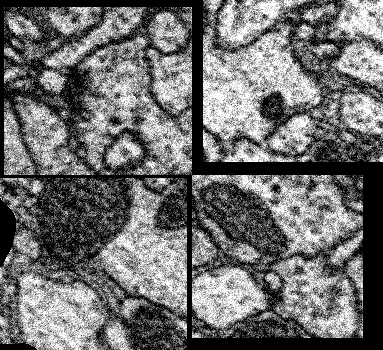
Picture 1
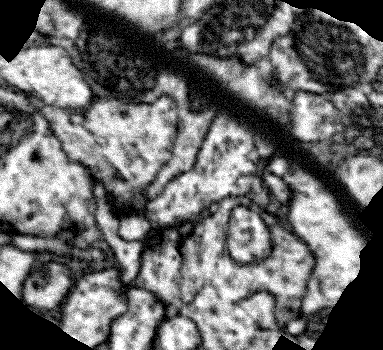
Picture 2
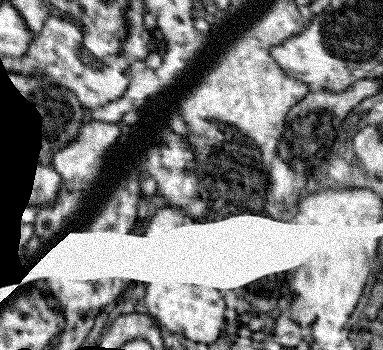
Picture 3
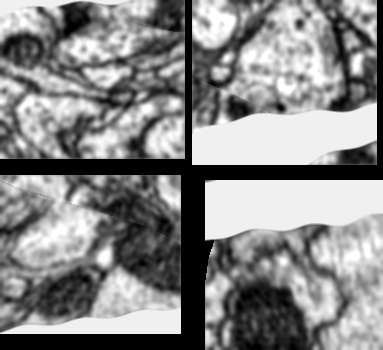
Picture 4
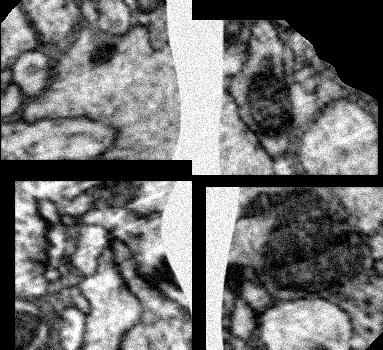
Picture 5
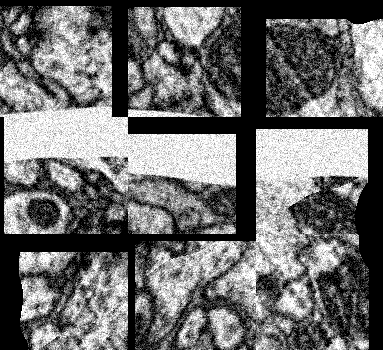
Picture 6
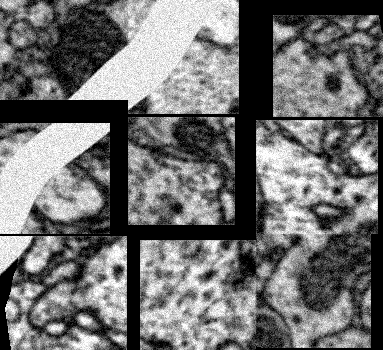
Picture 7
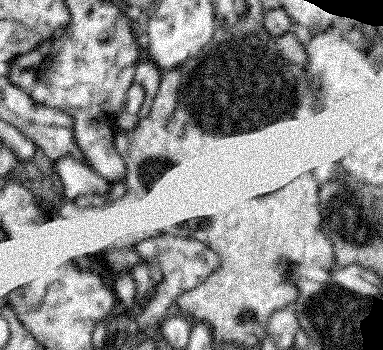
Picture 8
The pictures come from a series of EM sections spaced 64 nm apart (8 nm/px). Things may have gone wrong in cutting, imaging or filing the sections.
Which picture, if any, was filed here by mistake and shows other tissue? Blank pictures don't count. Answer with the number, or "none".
none

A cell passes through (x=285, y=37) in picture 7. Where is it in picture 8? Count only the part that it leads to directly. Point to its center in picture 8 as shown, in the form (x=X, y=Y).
(x=339, y=305)

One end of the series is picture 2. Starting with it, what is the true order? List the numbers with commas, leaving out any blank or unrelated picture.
2, 1, 6, 5, 8, 4, 3, 7

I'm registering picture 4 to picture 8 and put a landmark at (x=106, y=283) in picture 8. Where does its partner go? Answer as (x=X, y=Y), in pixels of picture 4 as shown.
(x=73, y=127)

